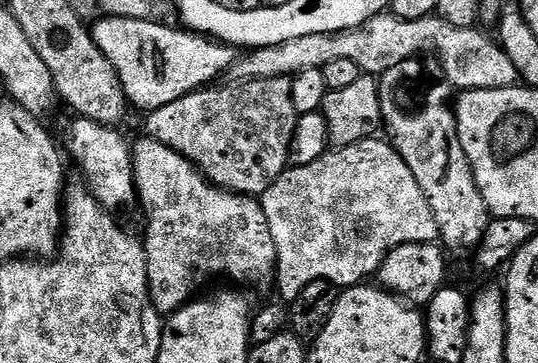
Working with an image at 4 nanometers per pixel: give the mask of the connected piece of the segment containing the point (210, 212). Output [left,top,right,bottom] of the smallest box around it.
[132,137,276,313]

